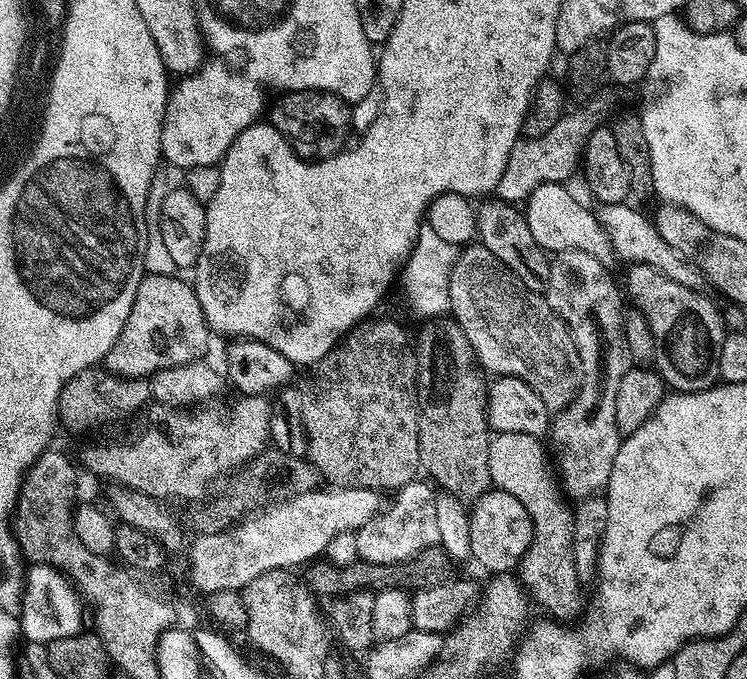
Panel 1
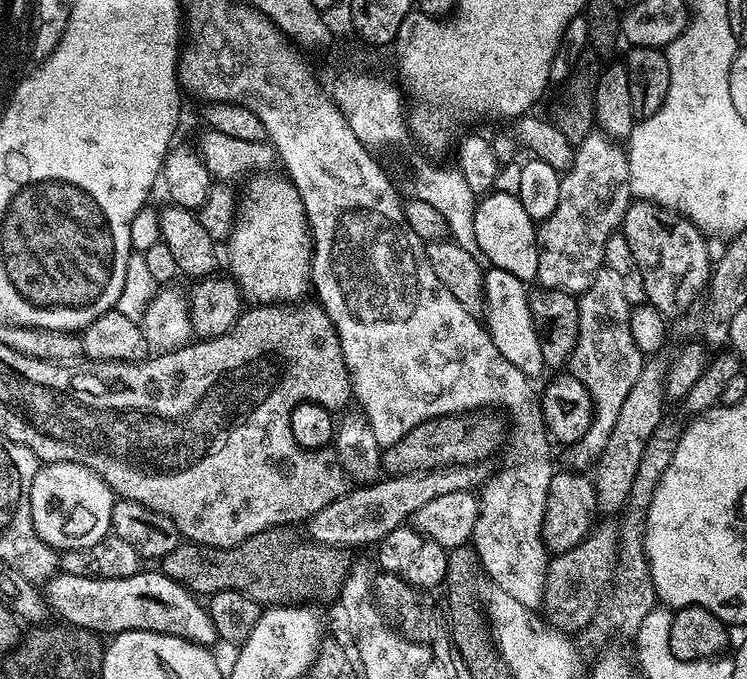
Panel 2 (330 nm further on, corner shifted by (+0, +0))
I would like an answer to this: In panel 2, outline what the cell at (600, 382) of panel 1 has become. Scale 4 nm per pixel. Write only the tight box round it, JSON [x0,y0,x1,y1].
[566,267,646,469]

